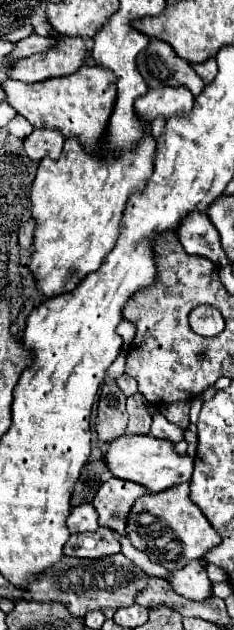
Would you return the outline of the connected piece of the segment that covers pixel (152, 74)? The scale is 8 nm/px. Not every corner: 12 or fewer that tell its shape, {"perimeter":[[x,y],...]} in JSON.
{"perimeter":[[159,39],[137,57],[151,89],[205,87],[191,65]]}

